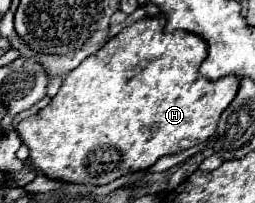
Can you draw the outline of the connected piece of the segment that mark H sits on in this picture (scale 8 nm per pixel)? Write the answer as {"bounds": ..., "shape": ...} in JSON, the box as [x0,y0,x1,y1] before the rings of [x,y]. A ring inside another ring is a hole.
{"bounds":[17,18,239,184],"shape":[[[143,18],[125,26],[97,54],[85,58],[67,74],[53,100],[35,116],[19,122],[17,132],[29,148],[31,166],[43,170],[47,178],[109,184],[127,172],[151,168],[159,158],[185,152],[207,142],[217,130],[221,112],[231,104],[239,86],[215,86],[199,74],[199,66],[207,56],[207,42],[193,32],[175,30],[167,34],[159,18]]]}

